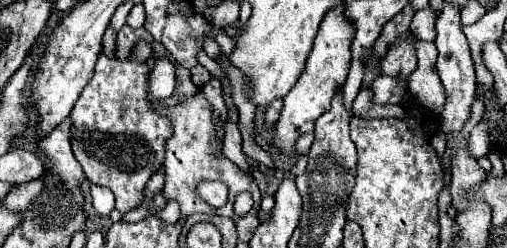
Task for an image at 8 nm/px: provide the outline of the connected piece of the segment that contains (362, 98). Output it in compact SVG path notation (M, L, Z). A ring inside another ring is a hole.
M362 87L354 107L352 107L356 117L362 119L374 119L374 117L404 117L404 107L402 105L380 105L374 103L374 93L370 87Z

